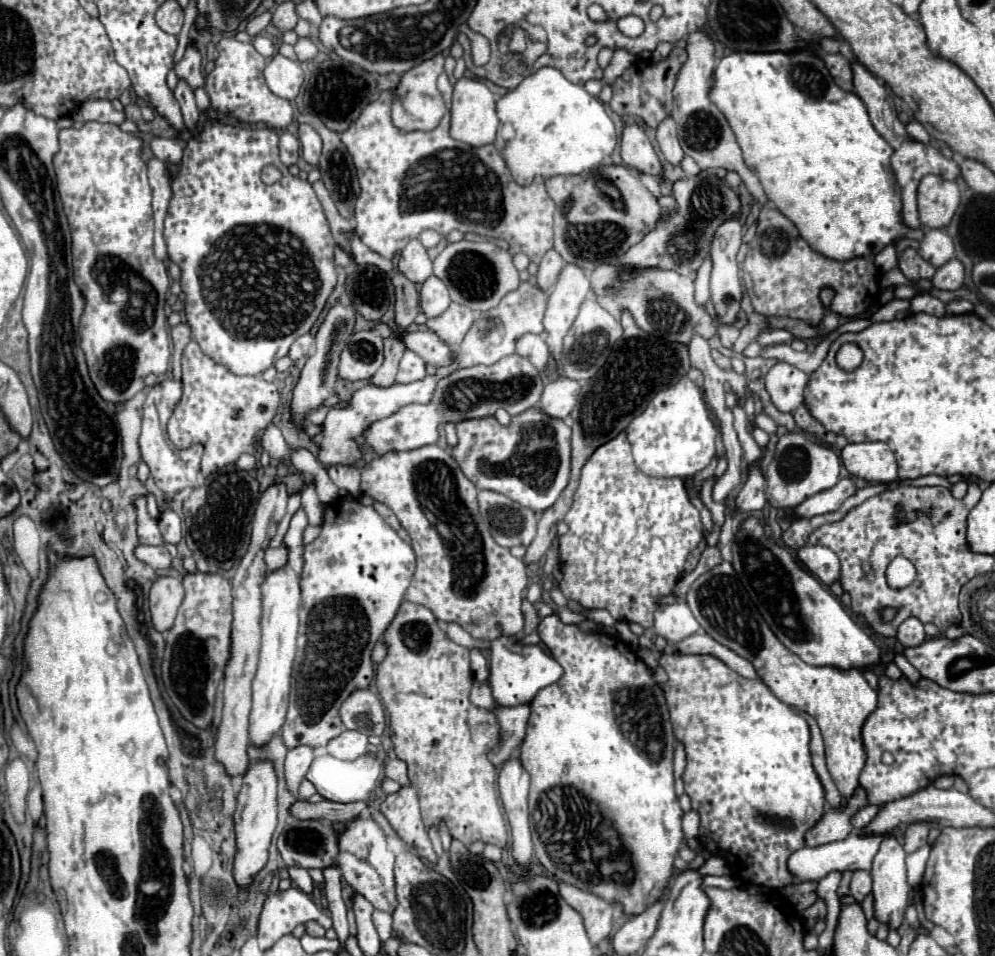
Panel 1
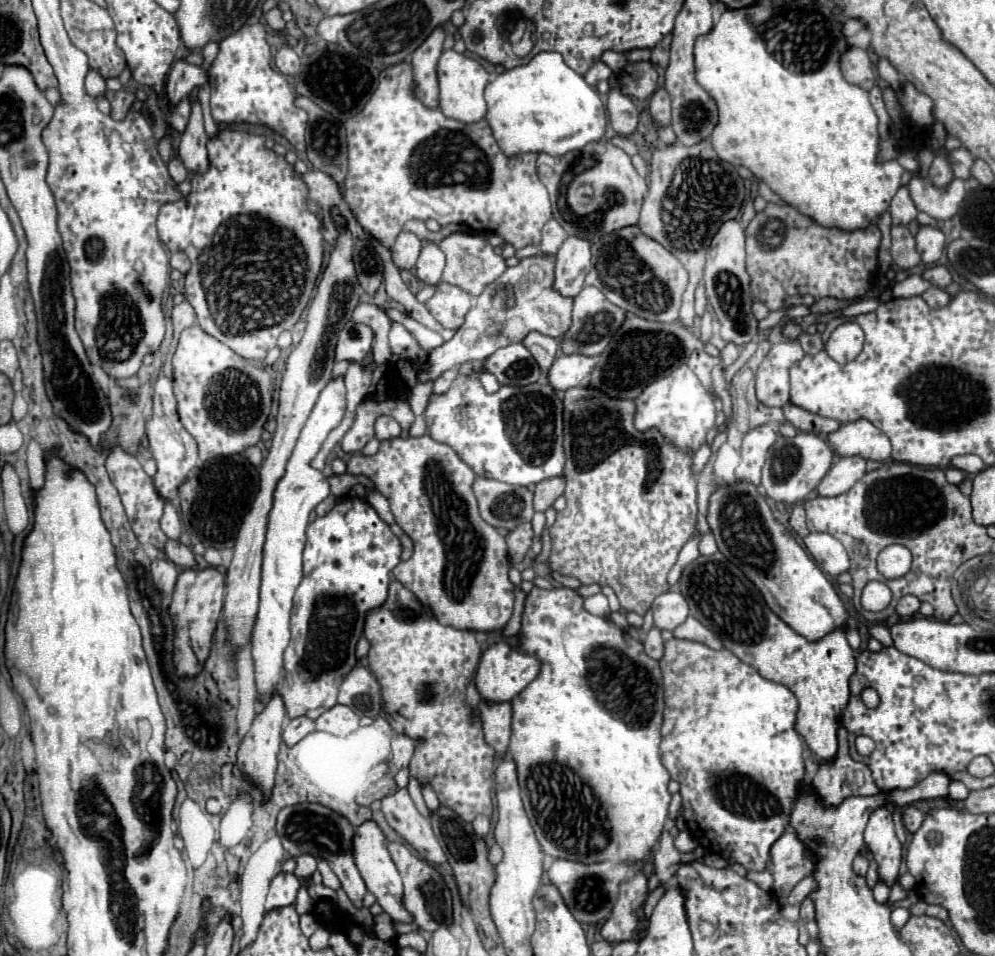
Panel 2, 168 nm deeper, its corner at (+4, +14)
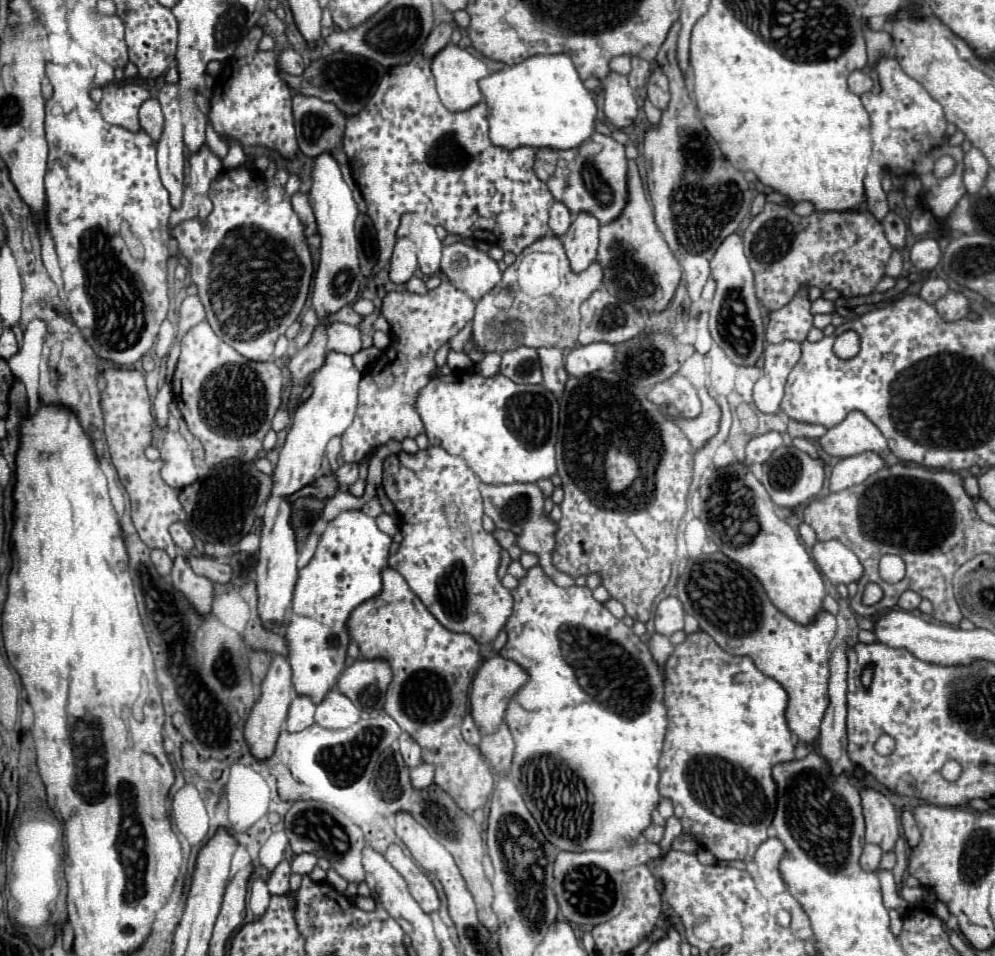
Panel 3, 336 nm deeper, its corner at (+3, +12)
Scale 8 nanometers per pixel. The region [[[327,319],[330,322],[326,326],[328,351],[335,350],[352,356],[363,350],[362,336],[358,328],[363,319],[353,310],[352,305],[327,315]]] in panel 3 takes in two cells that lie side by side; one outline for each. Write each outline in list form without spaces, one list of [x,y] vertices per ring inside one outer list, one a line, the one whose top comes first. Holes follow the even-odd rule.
[[[352,305],[344,306],[338,312],[333,312],[327,315],[327,319],[329,322],[343,322],[343,324],[348,324],[349,326],[359,326],[362,322],[362,316],[358,315],[358,313],[353,310]]]
[[[331,321],[326,326],[328,351],[335,350],[343,354],[357,354],[362,347],[362,336],[357,326]]]

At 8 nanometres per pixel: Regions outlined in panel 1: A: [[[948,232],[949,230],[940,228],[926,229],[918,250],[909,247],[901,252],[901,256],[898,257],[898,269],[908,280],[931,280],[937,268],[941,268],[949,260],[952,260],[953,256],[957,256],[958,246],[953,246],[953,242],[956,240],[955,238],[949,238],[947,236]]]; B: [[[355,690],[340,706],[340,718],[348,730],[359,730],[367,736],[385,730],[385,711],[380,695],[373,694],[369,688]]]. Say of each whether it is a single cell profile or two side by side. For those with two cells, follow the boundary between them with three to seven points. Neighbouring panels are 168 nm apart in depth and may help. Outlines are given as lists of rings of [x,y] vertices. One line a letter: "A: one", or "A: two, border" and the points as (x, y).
A: two, border (918, 250), (918, 253), (935, 269)
B: one

